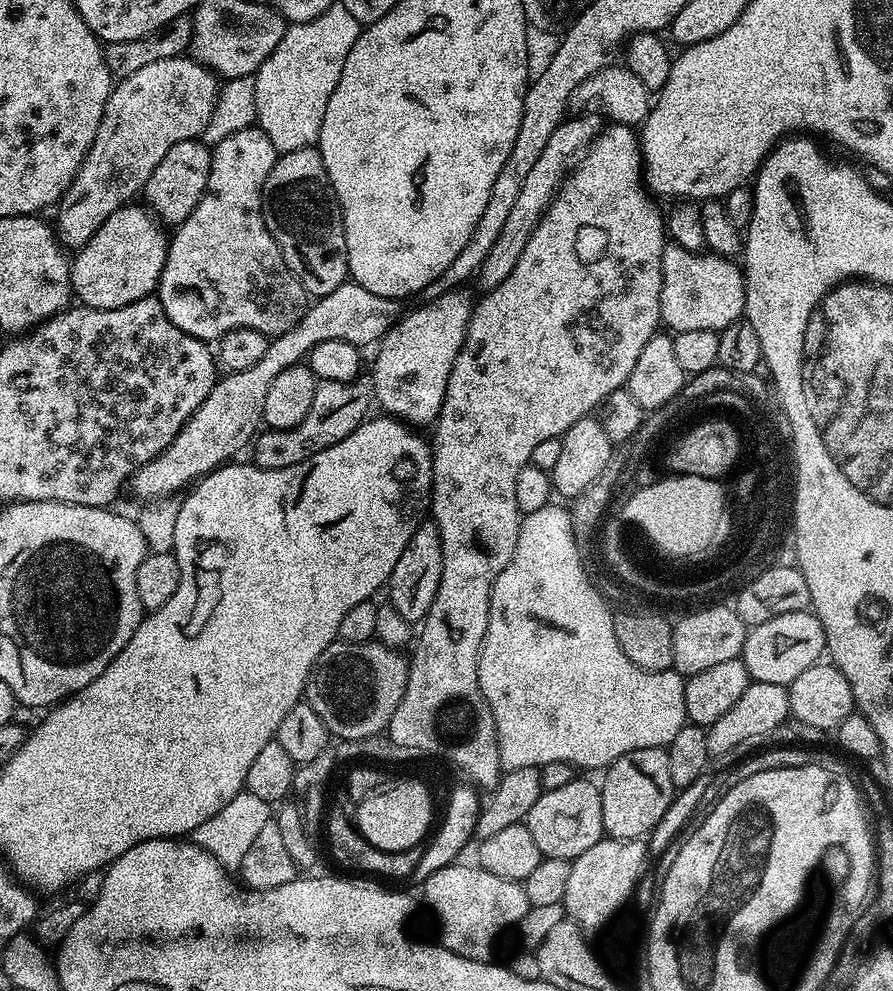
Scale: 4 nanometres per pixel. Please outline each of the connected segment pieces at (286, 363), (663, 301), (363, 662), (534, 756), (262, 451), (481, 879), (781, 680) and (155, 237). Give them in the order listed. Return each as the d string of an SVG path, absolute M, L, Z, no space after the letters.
M353 280L338 286L338 290L330 290L330 294L313 299L302 314L298 326L286 330L286 334L269 339L266 354L262 354L262 359L256 365L250 366L250 370L229 372L217 379L210 394L206 394L202 406L194 410L174 442L170 442L170 446L166 446L158 458L136 469L130 481L133 494L140 502L172 498L177 495L179 488L187 489L209 472L229 463L235 457L232 456L235 452L253 443L264 418L270 382L274 382L282 370L301 363L312 348L318 346L318 342L337 340L350 342L359 348L379 343L381 337L400 318L400 307L401 301L382 298Z
M665 243L660 295L660 319L665 329L672 328L668 330L673 333L686 330L719 332L744 316L745 302L744 273L735 259L707 251L691 252L677 244Z
M379 642L326 646L314 662L304 688L306 702L322 718L337 741L361 740L381 735L387 729L394 710L406 690L408 665L403 651L387 648Z
M549 502L542 510L529 512L521 519L518 546L514 550L514 558L510 558L506 570L502 570L502 574L498 574L492 587L490 618L486 626L484 645L480 651L478 678L482 686L482 694L488 699L488 705L494 714L501 769L521 768L522 766L540 768L541 765L548 762L564 762L573 764L580 770L582 768L604 770L618 758L622 758L634 750L667 749L675 734L678 730L682 730L688 720L686 690L684 689L685 677L675 670L647 672L634 666L634 662L630 662L630 658L626 658L626 654L622 654L622 646L618 646L618 638L614 635L613 609L608 609L608 604L600 597L599 590L588 581L588 576L584 573L583 566L580 565L579 551L581 552L581 549L576 543L576 535L572 533L572 518L569 509L567 507L555 508L555 503Z
M367 379L320 380L316 386L314 402L298 426L290 430L264 430L255 437L256 467L289 468L298 462L306 462L306 458L318 454L318 450L326 450L326 446L334 446L334 442L342 442L346 434L363 424L369 415L368 407L373 407L373 404L372 386Z
M457 862L430 874L422 885L424 900L432 907L440 923L439 943L454 954L471 960L493 959L492 951L507 928L515 929L528 912L528 899L523 883L519 880L498 878L490 870L475 863Z
M805 610L778 614L778 618L770 618L770 622L749 627L742 659L753 681L787 686L794 682L794 678L798 678L798 674L802 674L802 670L810 670L810 666L821 663L825 652L822 626L816 615Z
M125 206L110 214L110 218L98 226L94 238L79 249L71 261L72 290L83 307L126 306L153 295L159 289L170 236L167 231L163 232L165 229L147 207L132 207L136 206Z

